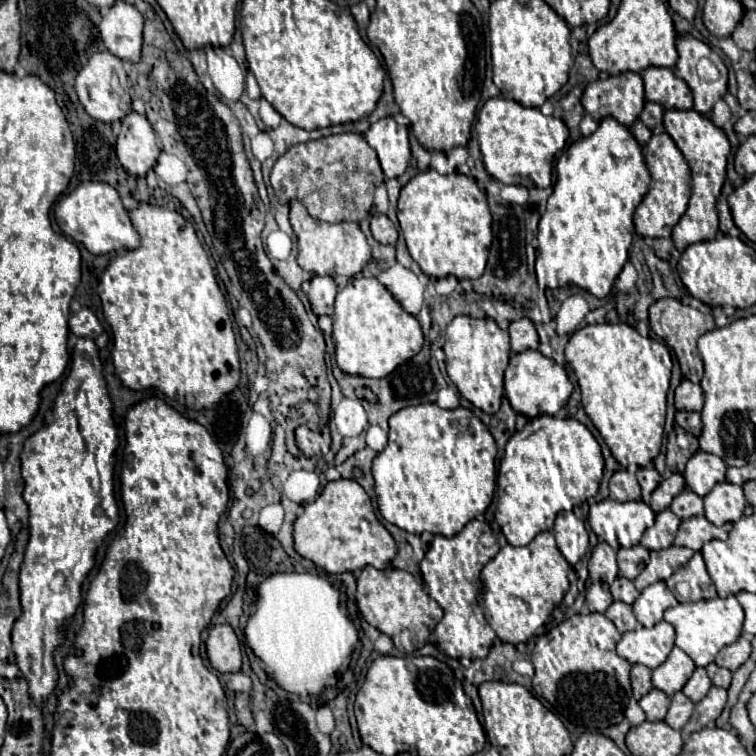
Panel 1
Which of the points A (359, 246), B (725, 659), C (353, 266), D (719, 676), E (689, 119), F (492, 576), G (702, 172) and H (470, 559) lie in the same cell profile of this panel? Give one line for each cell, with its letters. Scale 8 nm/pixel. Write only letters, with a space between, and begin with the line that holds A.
A C
B
D
E G
F
H

